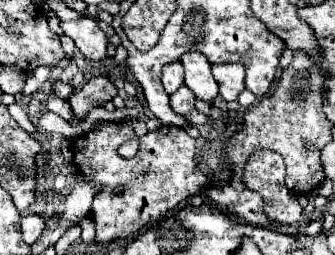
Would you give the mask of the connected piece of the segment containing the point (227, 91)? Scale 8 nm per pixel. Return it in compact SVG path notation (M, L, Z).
M213 65L213 77L219 85L219 95L225 101L235 101L237 95L245 89L245 65Z

